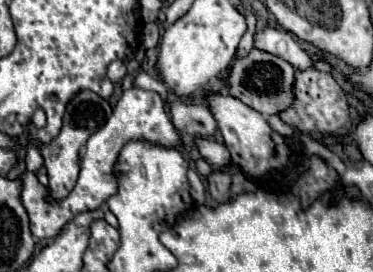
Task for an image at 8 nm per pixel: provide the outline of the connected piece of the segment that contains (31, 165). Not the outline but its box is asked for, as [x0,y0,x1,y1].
[26,146,44,172]

